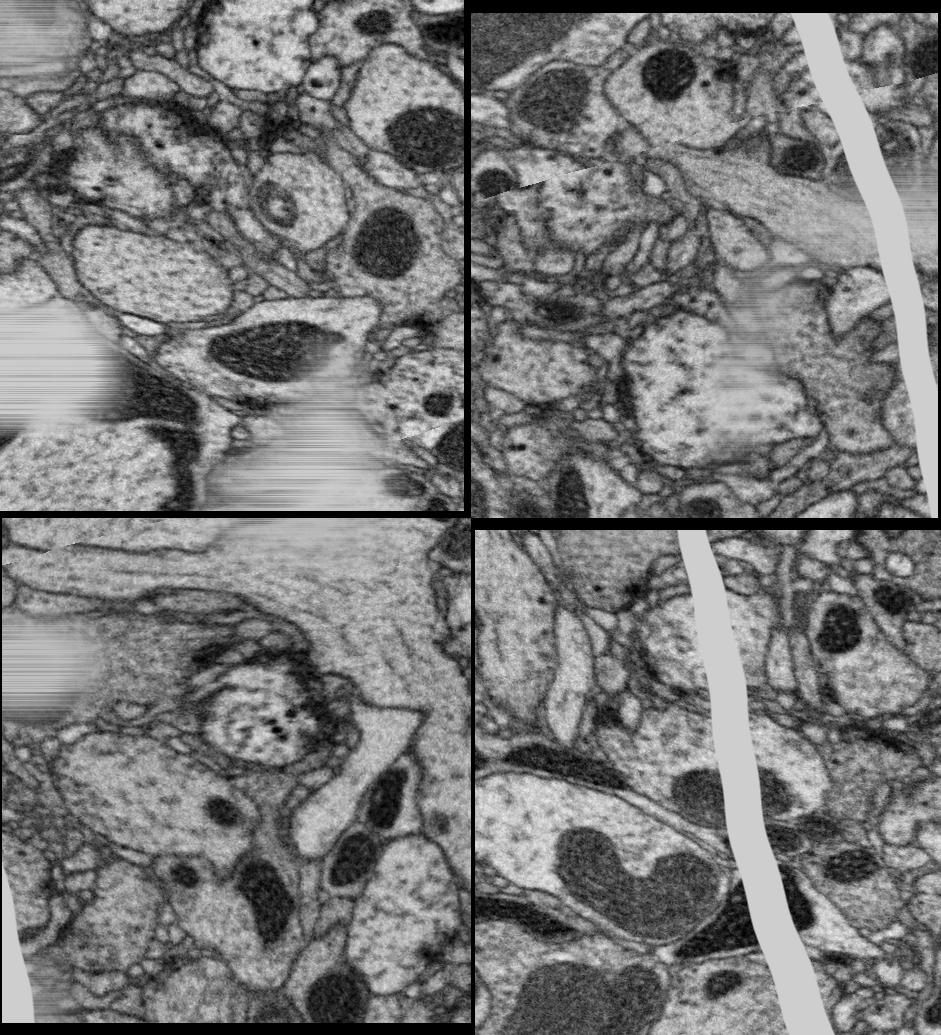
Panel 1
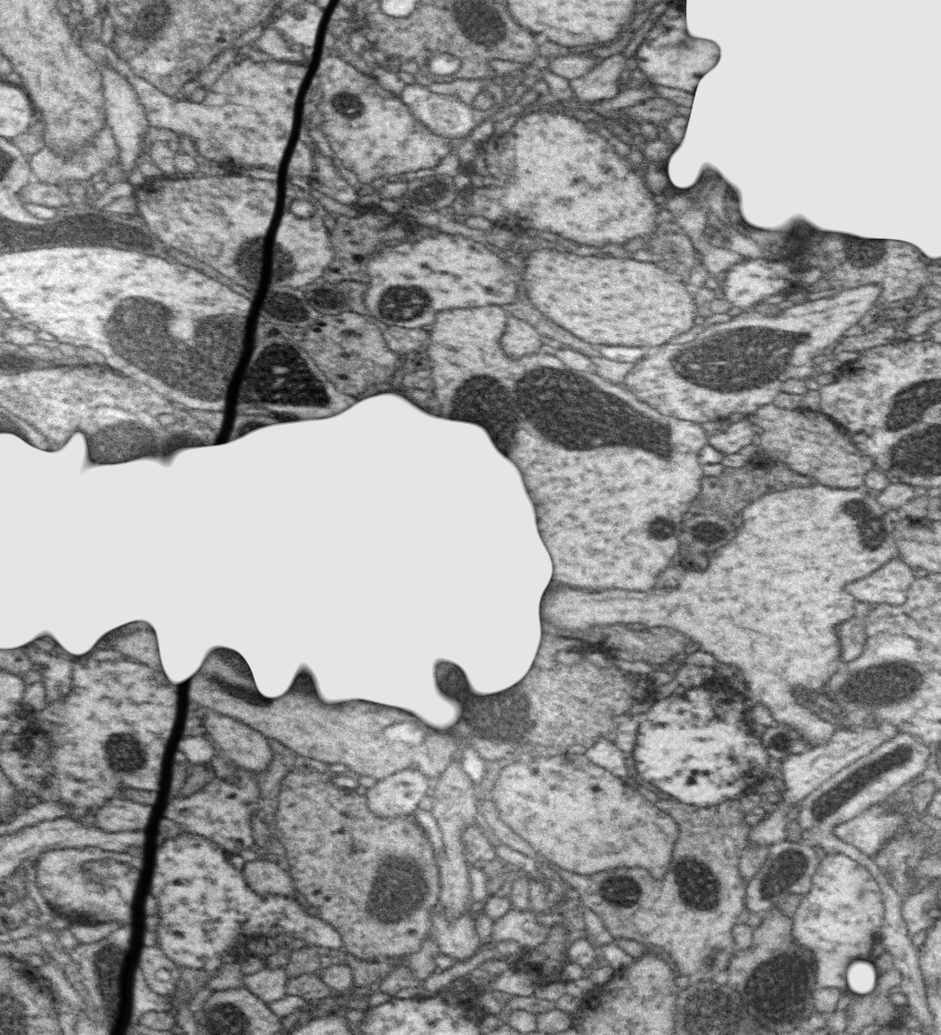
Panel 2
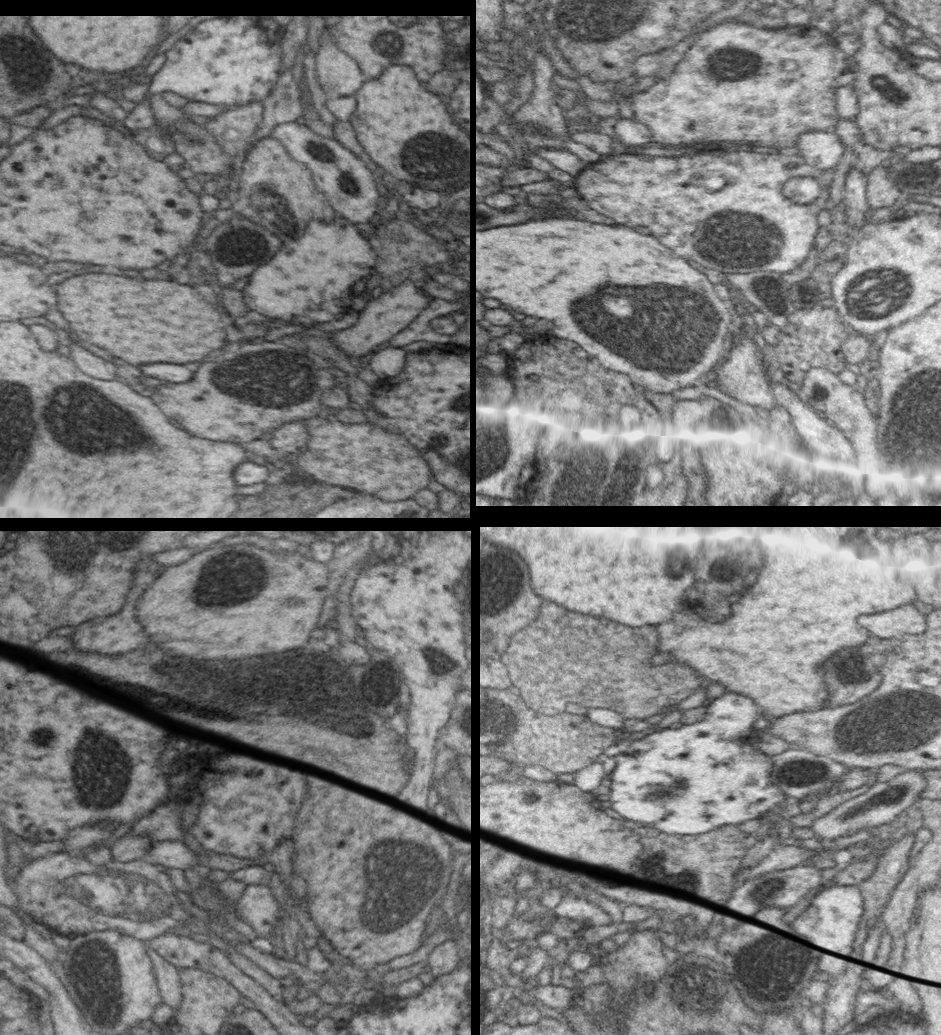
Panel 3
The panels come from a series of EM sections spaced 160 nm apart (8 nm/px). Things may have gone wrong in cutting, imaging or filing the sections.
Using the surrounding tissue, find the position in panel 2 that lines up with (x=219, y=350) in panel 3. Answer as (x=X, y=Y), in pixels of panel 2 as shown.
(x=687, y=335)

